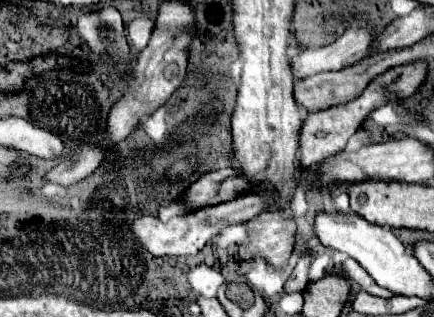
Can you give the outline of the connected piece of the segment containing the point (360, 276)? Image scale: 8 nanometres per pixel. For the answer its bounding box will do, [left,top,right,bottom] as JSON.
[344,259,392,297]

